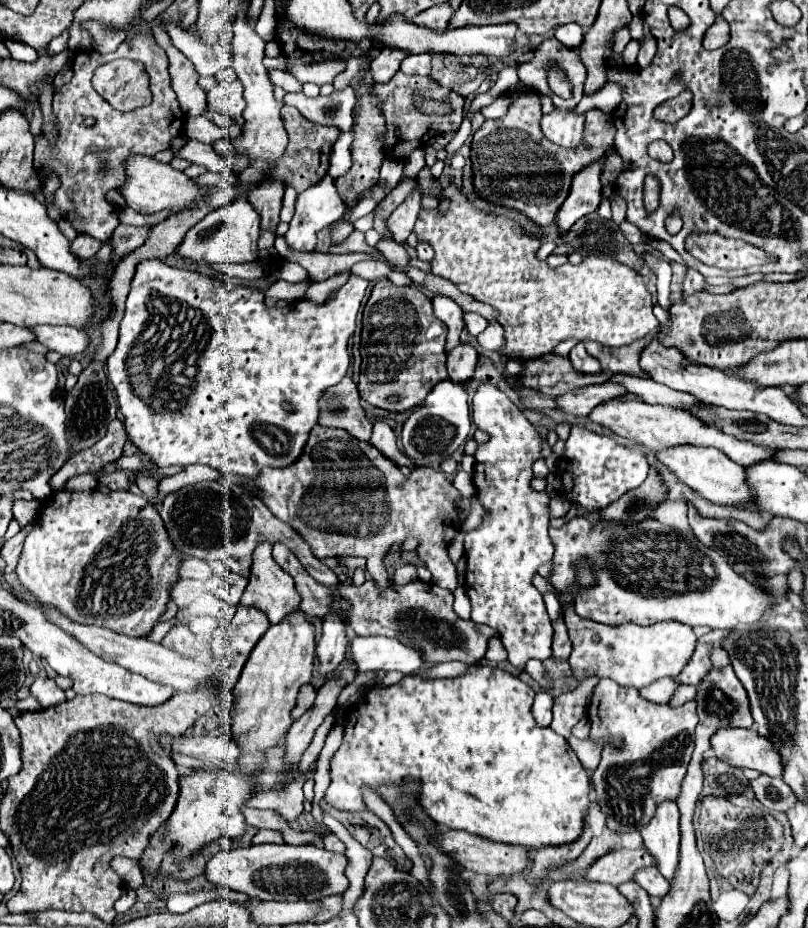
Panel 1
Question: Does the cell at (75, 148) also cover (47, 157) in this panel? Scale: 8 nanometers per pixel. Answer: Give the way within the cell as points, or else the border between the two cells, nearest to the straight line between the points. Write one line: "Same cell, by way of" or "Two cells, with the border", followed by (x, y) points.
Same cell, by way of (64, 154)

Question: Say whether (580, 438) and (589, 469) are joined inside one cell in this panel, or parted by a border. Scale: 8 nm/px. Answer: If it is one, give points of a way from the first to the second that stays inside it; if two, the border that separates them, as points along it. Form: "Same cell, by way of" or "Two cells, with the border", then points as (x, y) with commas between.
Same cell, by way of (589, 466)

